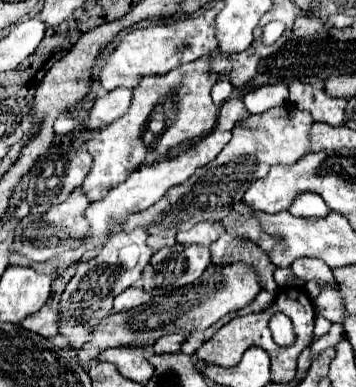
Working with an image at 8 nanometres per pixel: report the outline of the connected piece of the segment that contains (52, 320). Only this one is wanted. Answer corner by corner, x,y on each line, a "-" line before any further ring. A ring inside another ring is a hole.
62,274
54,280
52,284
52,296
50,300
44,304
42,310
38,310
34,316
26,318
22,322
22,326
26,330
32,330
40,336
46,336
46,338
54,338
58,334
58,312
60,312
60,296
64,292
64,286
68,284
70,280
70,274

